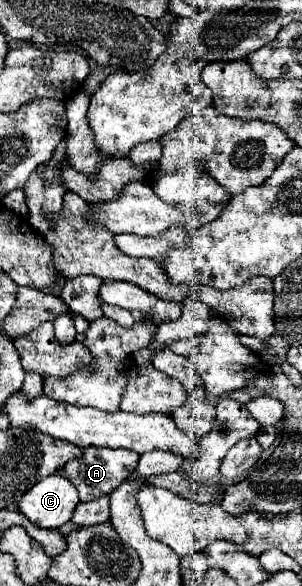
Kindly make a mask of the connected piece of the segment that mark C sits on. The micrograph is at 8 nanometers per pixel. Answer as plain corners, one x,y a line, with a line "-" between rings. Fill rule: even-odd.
60,474
46,476
44,480
36,482
20,500
20,512
36,526
40,528
60,528
72,520
72,512
76,510
76,504
80,504
78,492
74,484

